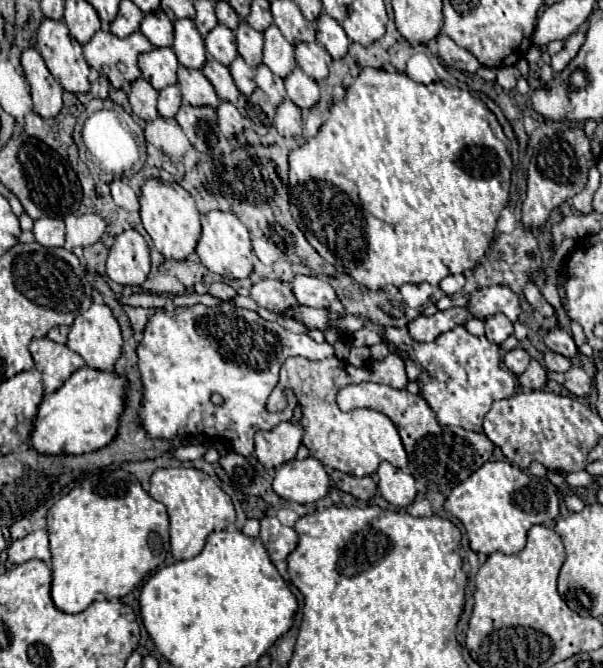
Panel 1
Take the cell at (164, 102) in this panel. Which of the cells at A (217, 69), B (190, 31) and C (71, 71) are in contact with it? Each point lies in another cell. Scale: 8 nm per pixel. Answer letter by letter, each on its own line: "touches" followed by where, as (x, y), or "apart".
A: apart
B: apart
C: apart

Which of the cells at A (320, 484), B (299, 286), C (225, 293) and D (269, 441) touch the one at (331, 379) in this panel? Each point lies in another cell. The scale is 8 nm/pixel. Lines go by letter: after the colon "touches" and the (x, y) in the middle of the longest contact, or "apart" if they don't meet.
A: touches (319, 461)
B: apart
C: apart
D: touches (304, 432)

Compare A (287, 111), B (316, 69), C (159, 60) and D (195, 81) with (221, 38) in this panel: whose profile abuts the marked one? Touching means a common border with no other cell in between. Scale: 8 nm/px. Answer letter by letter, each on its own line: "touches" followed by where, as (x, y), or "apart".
A: apart
B: apart
C: apart
D: apart

